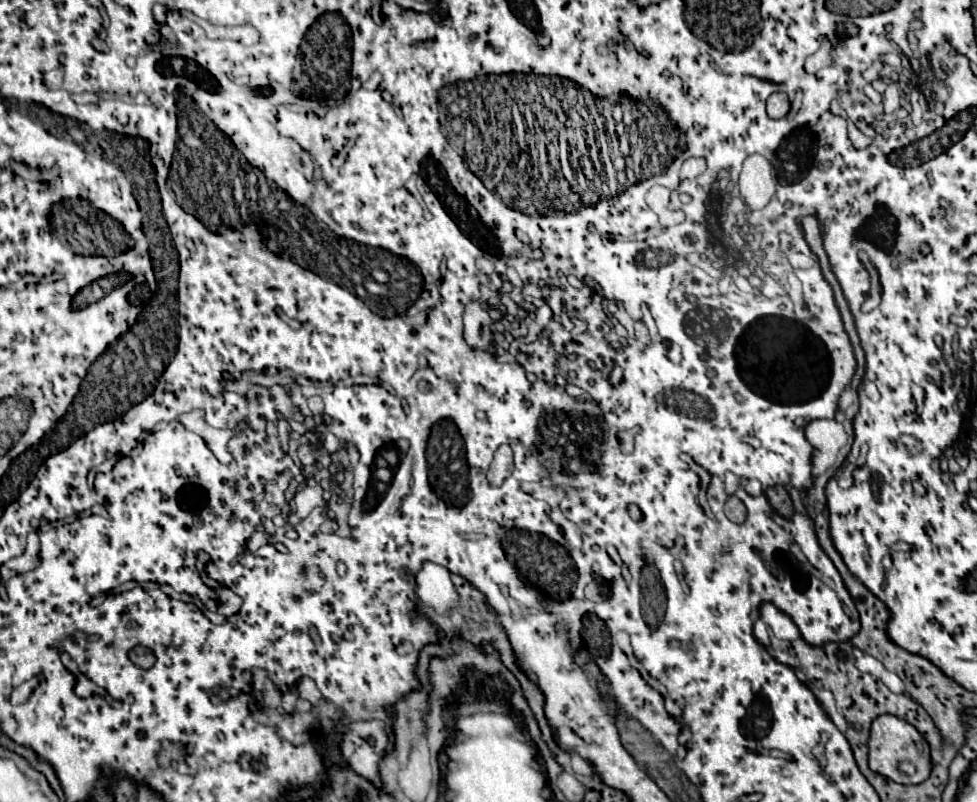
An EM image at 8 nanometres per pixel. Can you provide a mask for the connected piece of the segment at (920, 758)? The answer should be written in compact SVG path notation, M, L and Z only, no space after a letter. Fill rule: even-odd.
M881 715L873 721L871 725L871 739L869 739L869 767L871 771L895 781L895 783L903 783L903 785L917 785L921 781L925 781L931 773L931 763L929 763L929 745L927 741L919 735L919 731L909 725L907 721L895 717L895 715ZM901 761L911 761L917 767L917 773L907 777L903 775L897 765Z

